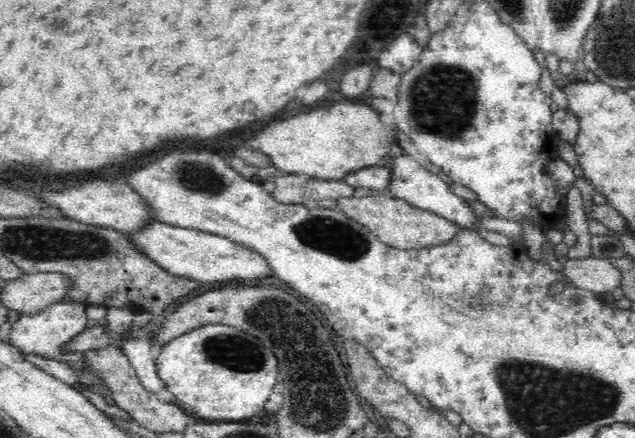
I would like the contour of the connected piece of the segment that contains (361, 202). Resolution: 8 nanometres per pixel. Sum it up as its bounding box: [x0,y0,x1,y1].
[336,196,462,250]

